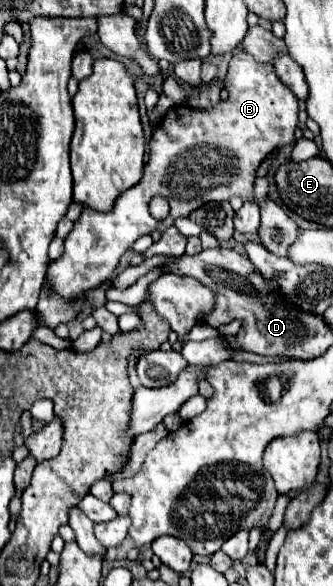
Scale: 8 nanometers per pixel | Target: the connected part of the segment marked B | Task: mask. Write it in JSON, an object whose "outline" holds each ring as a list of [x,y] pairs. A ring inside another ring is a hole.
{"outline":[[[247,52],[233,54],[233,58],[229,62],[229,72],[227,72],[225,84],[227,84],[227,92],[229,92],[227,102],[219,102],[217,106],[207,108],[207,110],[197,110],[197,108],[189,108],[189,106],[175,106],[169,110],[169,114],[159,122],[159,126],[153,132],[151,158],[147,160],[147,164],[143,168],[143,178],[135,186],[131,186],[129,190],[121,192],[119,198],[115,200],[115,206],[109,212],[99,212],[99,210],[93,212],[89,206],[83,208],[79,220],[75,222],[75,228],[65,238],[63,256],[53,260],[47,268],[45,286],[49,290],[53,290],[57,296],[65,298],[65,302],[73,302],[77,296],[101,286],[101,282],[105,282],[111,276],[111,272],[115,270],[123,252],[127,248],[131,248],[139,236],[151,234],[153,230],[163,232],[167,226],[173,224],[175,218],[189,216],[193,212],[193,208],[203,206],[205,202],[221,202],[221,200],[229,200],[233,196],[241,196],[241,200],[251,198],[255,170],[259,168],[259,164],[275,148],[289,144],[295,138],[299,100],[285,84],[279,82],[271,64],[261,64],[261,62],[253,60]],[[155,194],[169,198],[171,212],[169,212],[167,220],[155,220],[147,212],[147,204]]]}

